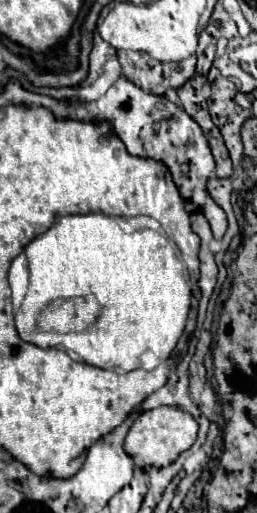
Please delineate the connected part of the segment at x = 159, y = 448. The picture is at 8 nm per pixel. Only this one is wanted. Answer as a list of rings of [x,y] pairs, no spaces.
[[[159,406],[153,410],[143,412],[133,426],[127,432],[123,450],[131,456],[137,458],[149,466],[155,468],[163,468],[165,464],[171,464],[181,452],[185,452],[187,448],[191,448],[191,444],[197,438],[197,422],[193,420],[193,416],[189,416],[187,412],[183,412],[181,408],[173,408],[173,406]]]

